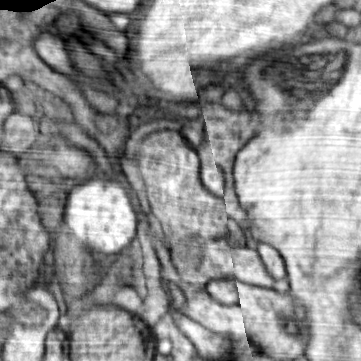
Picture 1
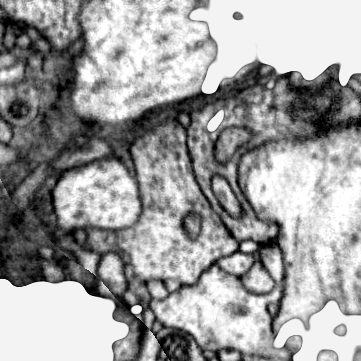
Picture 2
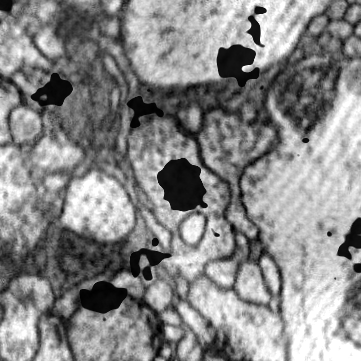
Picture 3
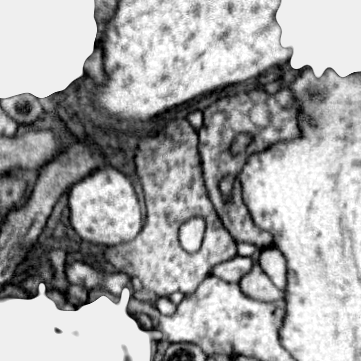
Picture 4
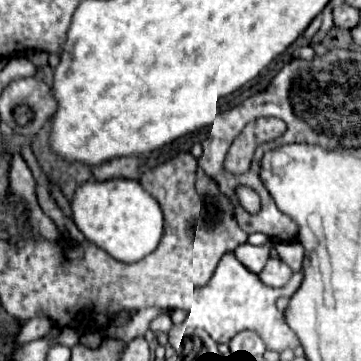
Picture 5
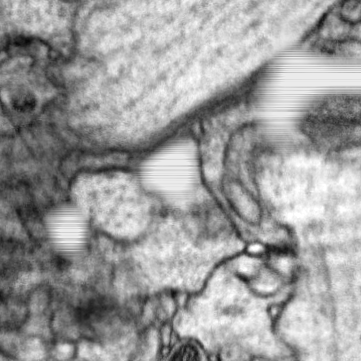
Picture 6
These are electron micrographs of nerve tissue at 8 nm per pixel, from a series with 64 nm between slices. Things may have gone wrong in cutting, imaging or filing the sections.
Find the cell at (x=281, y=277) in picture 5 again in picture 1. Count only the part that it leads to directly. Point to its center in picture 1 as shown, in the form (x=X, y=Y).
(x=244, y=261)

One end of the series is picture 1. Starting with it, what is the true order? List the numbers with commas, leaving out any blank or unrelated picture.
1, 3, 4, 2, 6, 5

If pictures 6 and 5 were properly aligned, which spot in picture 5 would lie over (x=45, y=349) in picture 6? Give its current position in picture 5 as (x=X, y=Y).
(x=45, y=353)

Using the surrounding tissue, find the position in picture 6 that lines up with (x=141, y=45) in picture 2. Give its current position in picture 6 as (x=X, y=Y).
(x=154, y=53)

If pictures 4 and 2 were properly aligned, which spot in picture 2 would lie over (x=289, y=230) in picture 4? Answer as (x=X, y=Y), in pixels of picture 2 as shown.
(x=283, y=224)

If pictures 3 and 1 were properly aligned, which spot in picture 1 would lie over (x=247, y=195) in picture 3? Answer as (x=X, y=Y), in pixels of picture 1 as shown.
(x=240, y=182)

